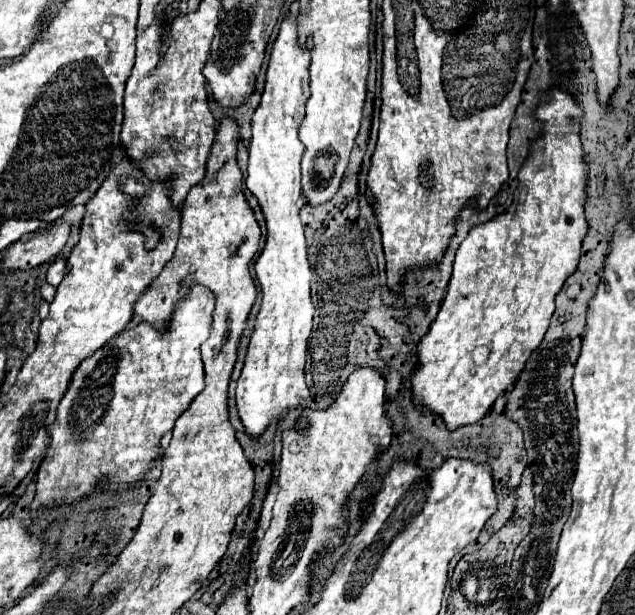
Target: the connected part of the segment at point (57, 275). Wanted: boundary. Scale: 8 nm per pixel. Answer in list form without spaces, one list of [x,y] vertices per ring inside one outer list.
[[[57,256],[53,260],[53,264],[49,266],[49,270],[47,270],[47,282],[57,286],[63,280],[65,272],[67,272],[67,258],[65,256]]]

